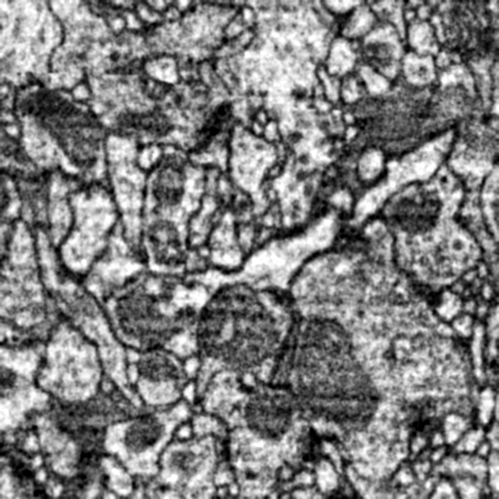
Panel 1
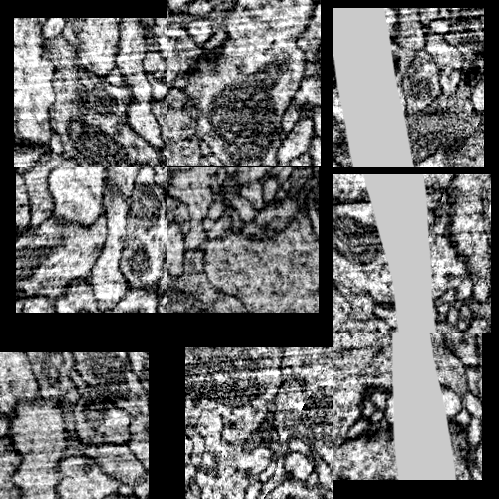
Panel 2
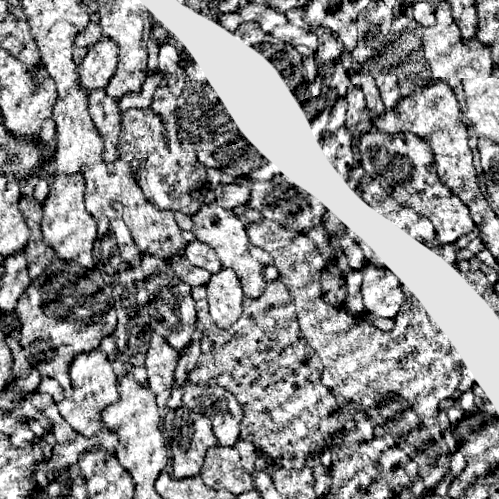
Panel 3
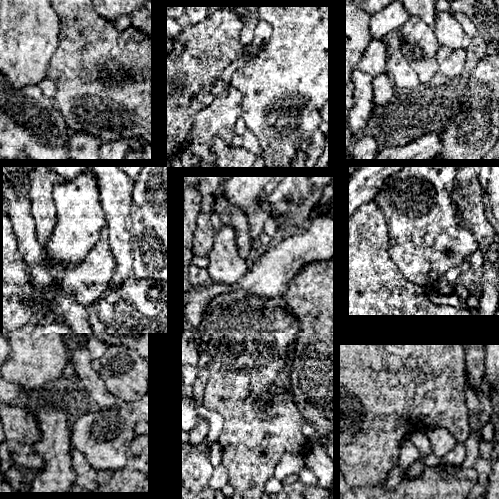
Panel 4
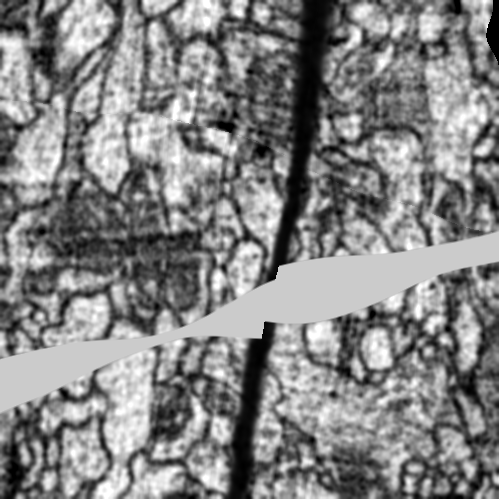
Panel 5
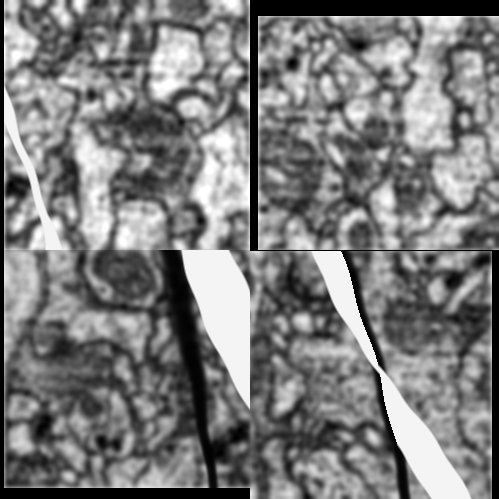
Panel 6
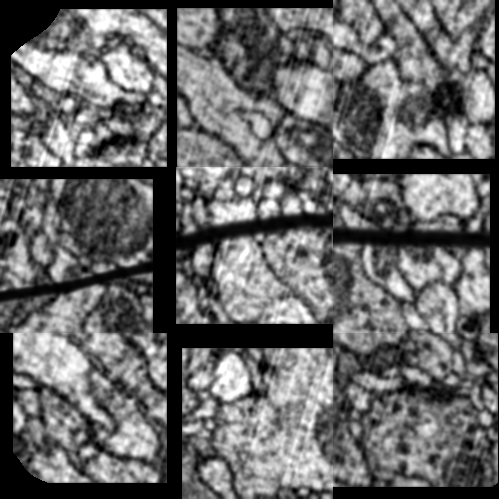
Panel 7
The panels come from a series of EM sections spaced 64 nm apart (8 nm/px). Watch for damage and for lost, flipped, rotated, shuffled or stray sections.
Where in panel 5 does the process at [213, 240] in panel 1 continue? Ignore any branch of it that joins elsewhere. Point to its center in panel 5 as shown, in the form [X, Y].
[245, 271]

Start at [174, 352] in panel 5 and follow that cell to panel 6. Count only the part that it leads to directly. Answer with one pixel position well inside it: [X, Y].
[382, 203]

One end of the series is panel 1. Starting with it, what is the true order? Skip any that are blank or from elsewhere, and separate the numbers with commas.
1, 4, 2, 6, 7, 3, 5

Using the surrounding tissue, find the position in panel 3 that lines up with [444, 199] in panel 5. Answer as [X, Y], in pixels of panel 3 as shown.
[491, 148]

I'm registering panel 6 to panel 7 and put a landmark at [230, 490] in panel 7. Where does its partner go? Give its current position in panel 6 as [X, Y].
[287, 367]

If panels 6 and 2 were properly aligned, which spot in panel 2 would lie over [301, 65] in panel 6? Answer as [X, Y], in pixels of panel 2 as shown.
[208, 473]

